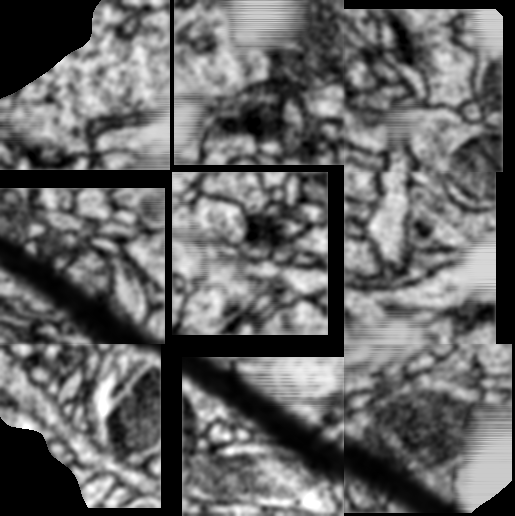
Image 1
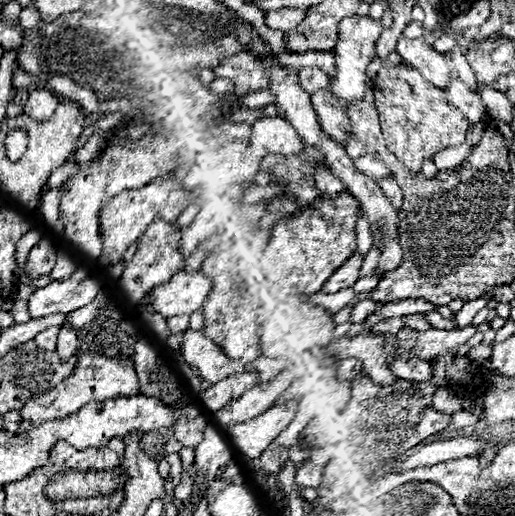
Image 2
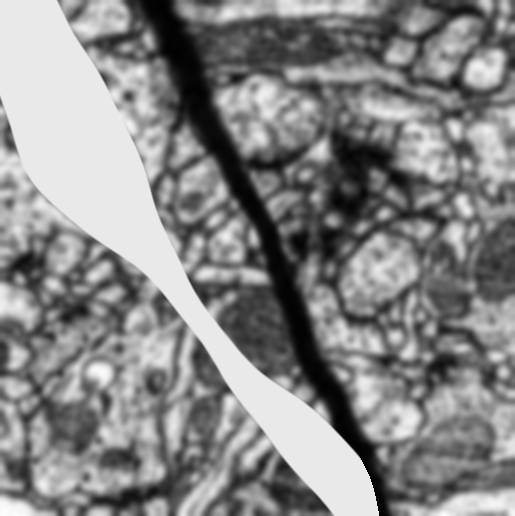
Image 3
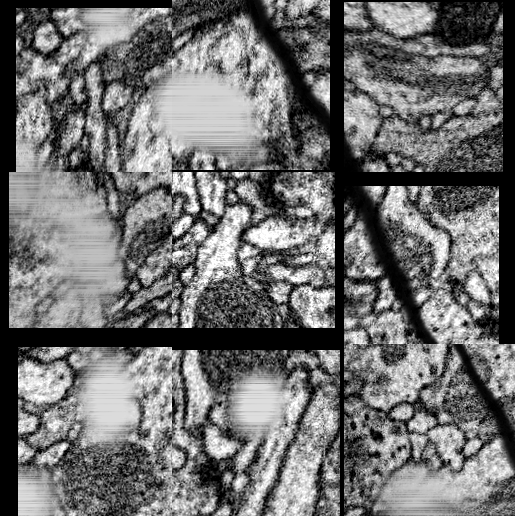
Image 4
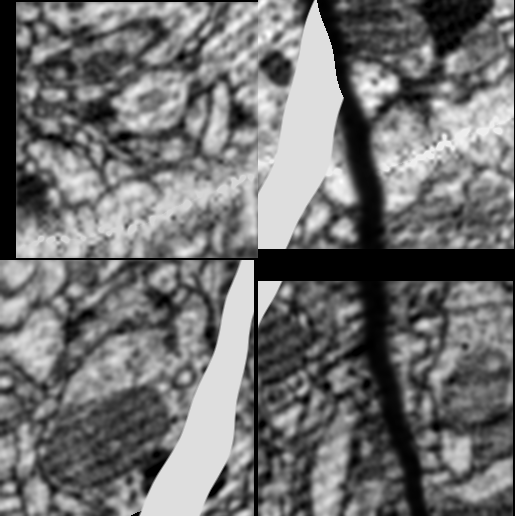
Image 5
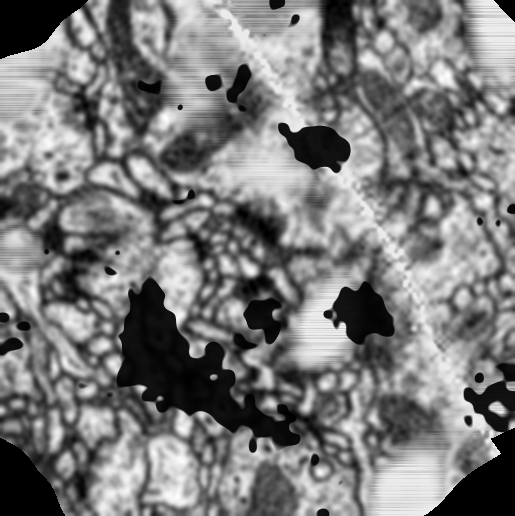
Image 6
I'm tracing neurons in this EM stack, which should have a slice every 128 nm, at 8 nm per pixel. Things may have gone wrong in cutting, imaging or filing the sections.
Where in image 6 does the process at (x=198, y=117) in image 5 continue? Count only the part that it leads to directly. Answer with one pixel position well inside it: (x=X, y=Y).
(x=109, y=176)

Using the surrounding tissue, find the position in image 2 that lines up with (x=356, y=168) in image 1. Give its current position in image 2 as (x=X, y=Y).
(x=209, y=65)

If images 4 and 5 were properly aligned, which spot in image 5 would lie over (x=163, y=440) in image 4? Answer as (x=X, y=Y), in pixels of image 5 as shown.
(x=158, y=389)

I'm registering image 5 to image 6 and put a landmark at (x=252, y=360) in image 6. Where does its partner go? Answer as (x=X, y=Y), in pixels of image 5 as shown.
(x=211, y=285)

